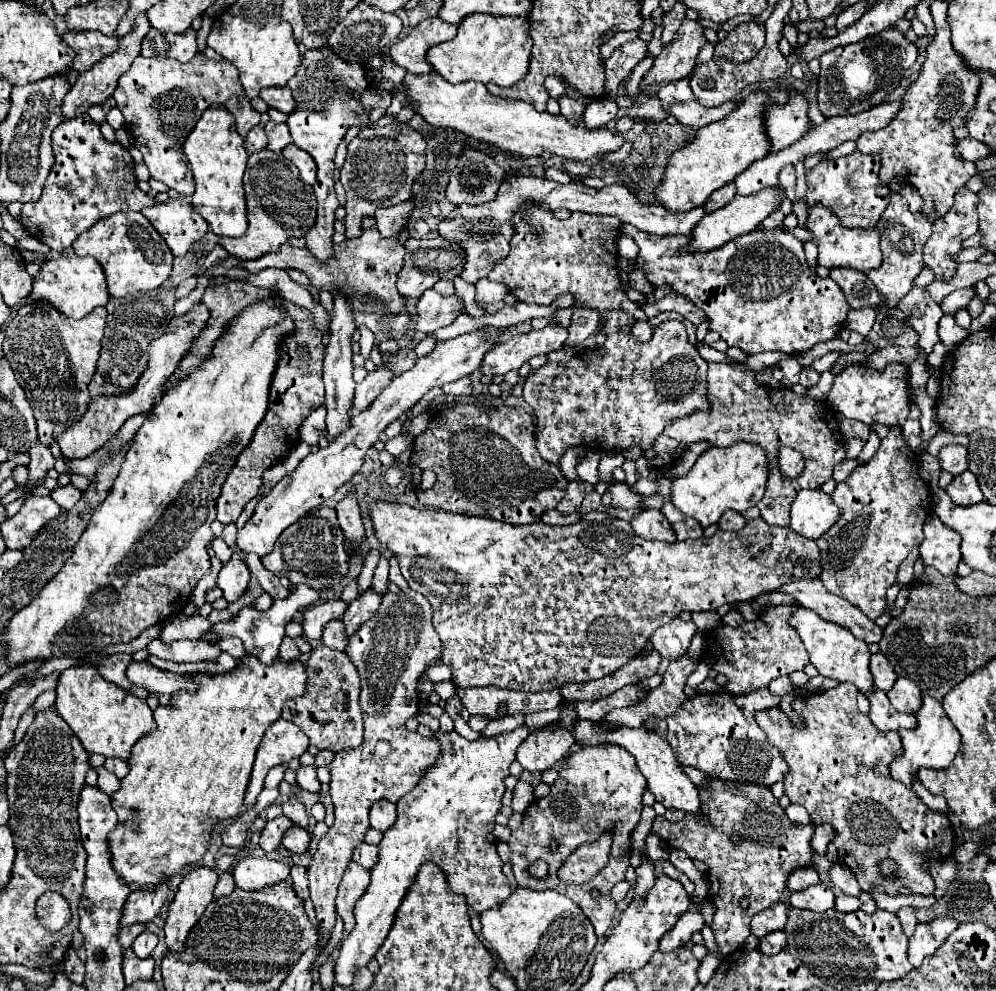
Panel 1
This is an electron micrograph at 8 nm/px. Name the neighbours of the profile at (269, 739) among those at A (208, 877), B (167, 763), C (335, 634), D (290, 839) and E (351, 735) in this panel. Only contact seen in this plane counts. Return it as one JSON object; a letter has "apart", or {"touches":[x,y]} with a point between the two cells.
{"A":"apart","B":{"touches":[253,763]},"C":"apart","D":"apart","E":{"touches":[298,727]}}

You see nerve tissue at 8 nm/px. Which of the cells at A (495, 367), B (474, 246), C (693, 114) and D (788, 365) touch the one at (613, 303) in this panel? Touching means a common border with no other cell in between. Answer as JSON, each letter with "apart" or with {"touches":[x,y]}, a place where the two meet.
{"A":{"touches":[559,323]},"B":{"touches":[514,229]},"C":"apart","D":"apart"}

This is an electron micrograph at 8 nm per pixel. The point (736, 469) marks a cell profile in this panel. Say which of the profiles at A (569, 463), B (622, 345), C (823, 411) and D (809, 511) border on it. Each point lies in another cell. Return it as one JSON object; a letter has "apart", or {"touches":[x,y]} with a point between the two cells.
{"A":"apart","B":"apart","C":{"touches":[765,456]},"D":"apart"}

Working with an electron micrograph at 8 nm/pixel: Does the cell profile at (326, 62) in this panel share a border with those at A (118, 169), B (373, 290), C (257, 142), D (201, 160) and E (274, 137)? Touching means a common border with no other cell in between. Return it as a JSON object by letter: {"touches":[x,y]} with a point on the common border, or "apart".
{"A":"apart","B":{"touches":[318,258]},"C":"apart","D":"apart","E":{"touches":[289,132]}}

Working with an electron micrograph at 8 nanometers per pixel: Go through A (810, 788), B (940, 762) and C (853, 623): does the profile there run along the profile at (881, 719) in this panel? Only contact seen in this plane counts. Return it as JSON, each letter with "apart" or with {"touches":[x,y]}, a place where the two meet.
{"A":{"touches":[877,727]},"B":{"touches":[911,728]},"C":"apart"}

